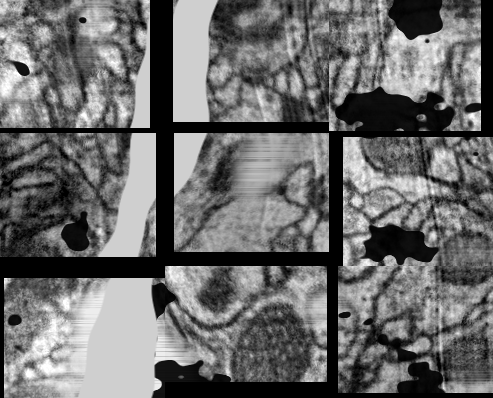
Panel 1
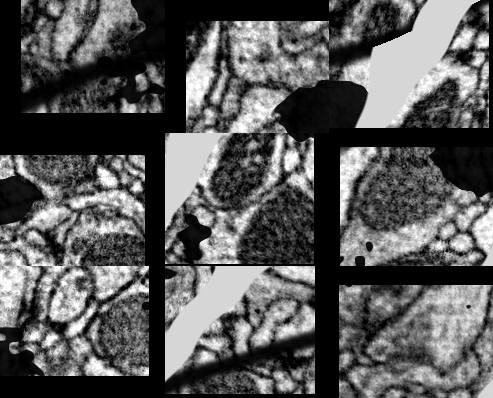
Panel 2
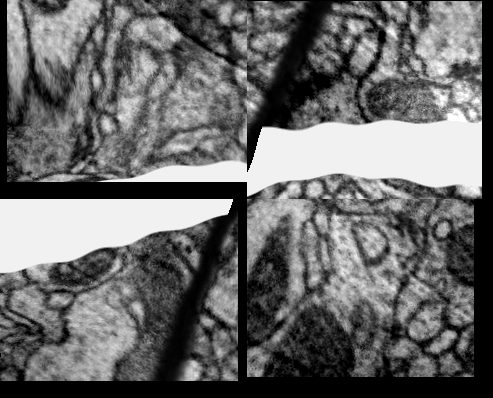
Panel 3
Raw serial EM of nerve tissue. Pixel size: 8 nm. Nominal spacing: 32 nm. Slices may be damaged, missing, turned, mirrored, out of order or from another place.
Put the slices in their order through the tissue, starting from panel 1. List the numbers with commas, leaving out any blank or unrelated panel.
1, 3, 2

